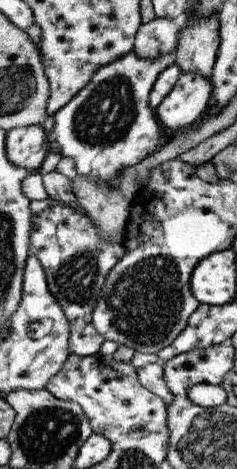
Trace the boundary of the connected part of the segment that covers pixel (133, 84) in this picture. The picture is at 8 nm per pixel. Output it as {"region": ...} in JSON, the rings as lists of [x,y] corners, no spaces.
{"region":[[[175,50],[158,60],[144,60],[132,51],[122,59],[100,68],[95,78],[83,91],[74,95],[70,103],[66,103],[52,115],[55,122],[54,128],[47,135],[50,152],[72,158],[78,175],[90,175],[95,179],[100,179],[110,188],[119,187],[117,182],[123,168],[142,163],[160,144],[162,126],[156,117],[156,112],[151,108],[150,95],[152,88],[155,87],[155,81],[159,79],[160,72],[174,62],[176,62]]]}

